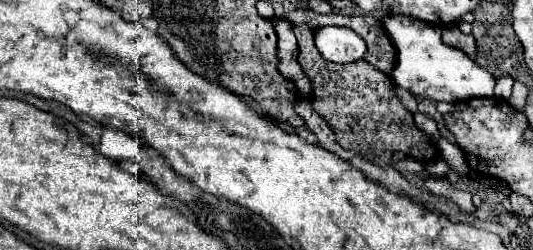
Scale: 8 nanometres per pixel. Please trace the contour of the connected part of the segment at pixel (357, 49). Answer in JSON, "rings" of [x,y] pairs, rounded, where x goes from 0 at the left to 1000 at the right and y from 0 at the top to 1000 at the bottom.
{"rings":[[[600,108],[589,124],[589,172],[604,228],[627,252],[672,244],[687,212],[683,156],[653,108]]]}

